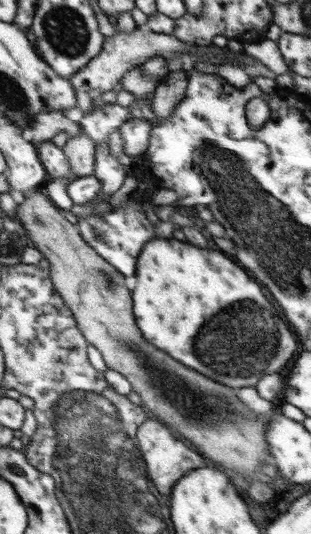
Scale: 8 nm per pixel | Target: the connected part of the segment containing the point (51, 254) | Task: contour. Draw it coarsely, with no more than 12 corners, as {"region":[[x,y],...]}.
{"region":[[43,190],[18,216],[109,368],[221,468],[273,462],[234,388],[149,343],[126,275]]}

